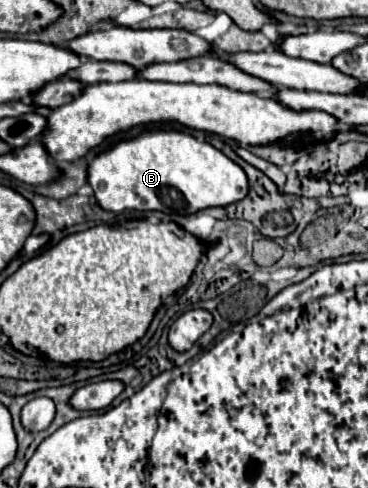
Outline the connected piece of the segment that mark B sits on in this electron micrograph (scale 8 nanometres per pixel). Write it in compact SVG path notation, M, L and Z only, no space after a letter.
M145 131L131 141L119 141L91 161L89 185L93 187L99 205L107 211L163 211L173 215L191 215L207 207L227 207L245 199L249 193L247 175L235 161L213 145L201 143L183 131Z

